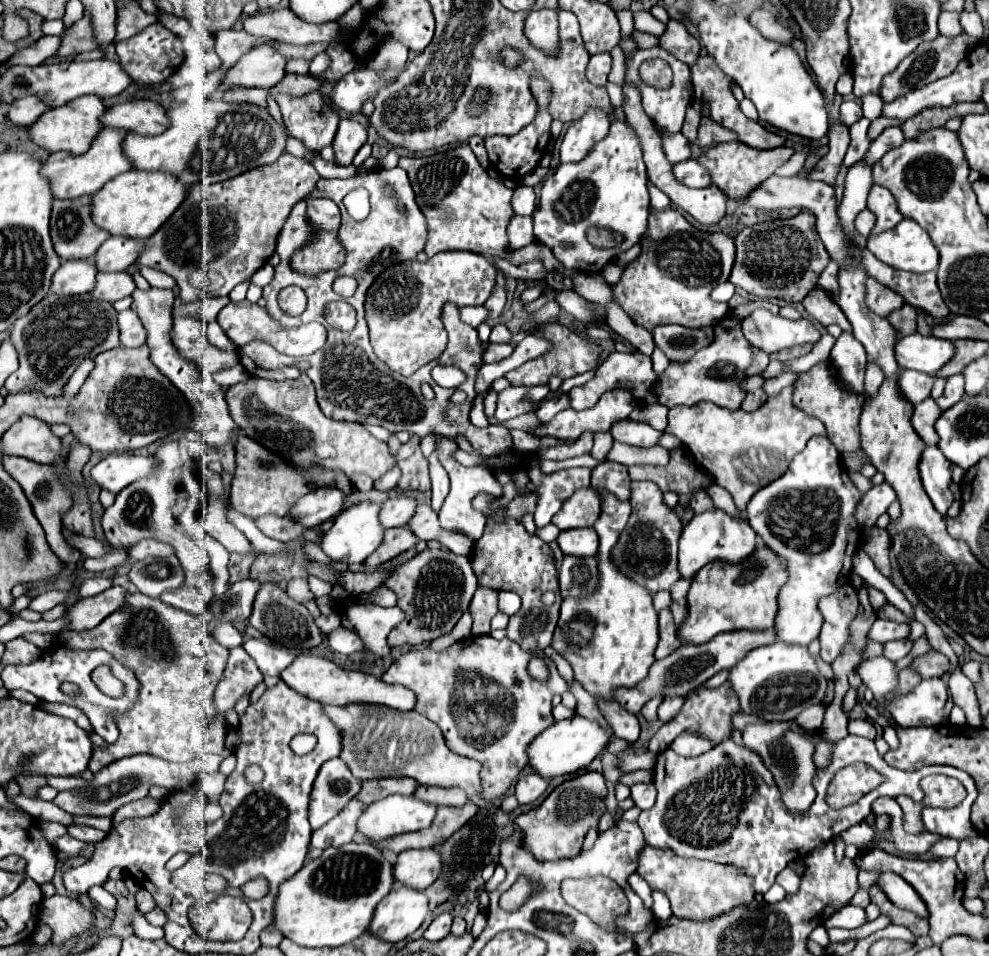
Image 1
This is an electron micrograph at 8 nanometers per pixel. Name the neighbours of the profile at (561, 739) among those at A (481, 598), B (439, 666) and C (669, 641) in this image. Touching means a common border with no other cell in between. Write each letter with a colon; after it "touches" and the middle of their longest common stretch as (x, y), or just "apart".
A: apart
B: touches (588, 718)
C: apart

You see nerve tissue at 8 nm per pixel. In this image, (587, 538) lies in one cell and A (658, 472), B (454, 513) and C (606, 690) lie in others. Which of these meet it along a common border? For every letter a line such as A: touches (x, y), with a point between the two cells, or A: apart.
A: apart
B: apart
C: touches (598, 540)

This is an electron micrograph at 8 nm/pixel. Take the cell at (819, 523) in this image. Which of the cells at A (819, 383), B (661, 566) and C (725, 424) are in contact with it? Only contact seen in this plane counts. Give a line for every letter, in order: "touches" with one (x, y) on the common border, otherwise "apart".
A: touches (833, 444)
B: apart
C: touches (783, 473)

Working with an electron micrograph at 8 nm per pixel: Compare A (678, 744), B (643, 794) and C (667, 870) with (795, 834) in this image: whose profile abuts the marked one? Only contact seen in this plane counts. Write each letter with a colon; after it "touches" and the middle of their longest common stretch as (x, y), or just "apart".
A: touches (690, 756)
B: touches (655, 798)
C: touches (706, 859)

